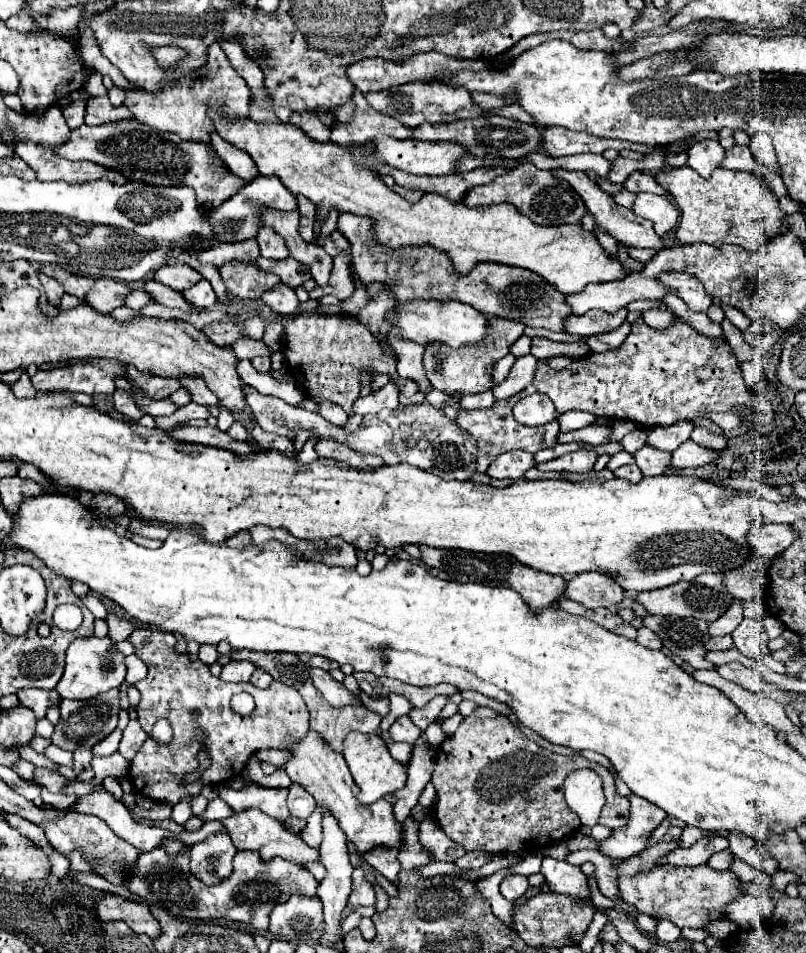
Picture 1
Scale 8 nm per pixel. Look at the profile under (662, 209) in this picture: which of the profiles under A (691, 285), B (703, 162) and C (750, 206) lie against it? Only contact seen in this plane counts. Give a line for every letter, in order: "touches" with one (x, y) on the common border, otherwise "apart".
A: apart
B: apart
C: touches (679, 211)

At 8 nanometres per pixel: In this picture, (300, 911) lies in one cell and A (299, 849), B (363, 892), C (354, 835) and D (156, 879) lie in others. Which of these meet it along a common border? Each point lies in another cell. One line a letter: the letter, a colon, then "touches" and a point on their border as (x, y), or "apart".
A: apart
B: apart
C: apart
D: touches (285, 902)

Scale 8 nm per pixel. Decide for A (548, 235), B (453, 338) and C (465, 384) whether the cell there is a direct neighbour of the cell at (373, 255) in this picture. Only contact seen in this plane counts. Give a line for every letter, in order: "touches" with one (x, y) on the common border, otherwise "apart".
A: touches (449, 257)
B: touches (445, 302)
C: touches (508, 319)

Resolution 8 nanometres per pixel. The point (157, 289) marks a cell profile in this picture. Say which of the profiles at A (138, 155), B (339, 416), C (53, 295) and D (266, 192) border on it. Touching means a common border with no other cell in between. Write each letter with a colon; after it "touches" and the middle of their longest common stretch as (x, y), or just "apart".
A: apart
B: apart
C: apart
D: apart

